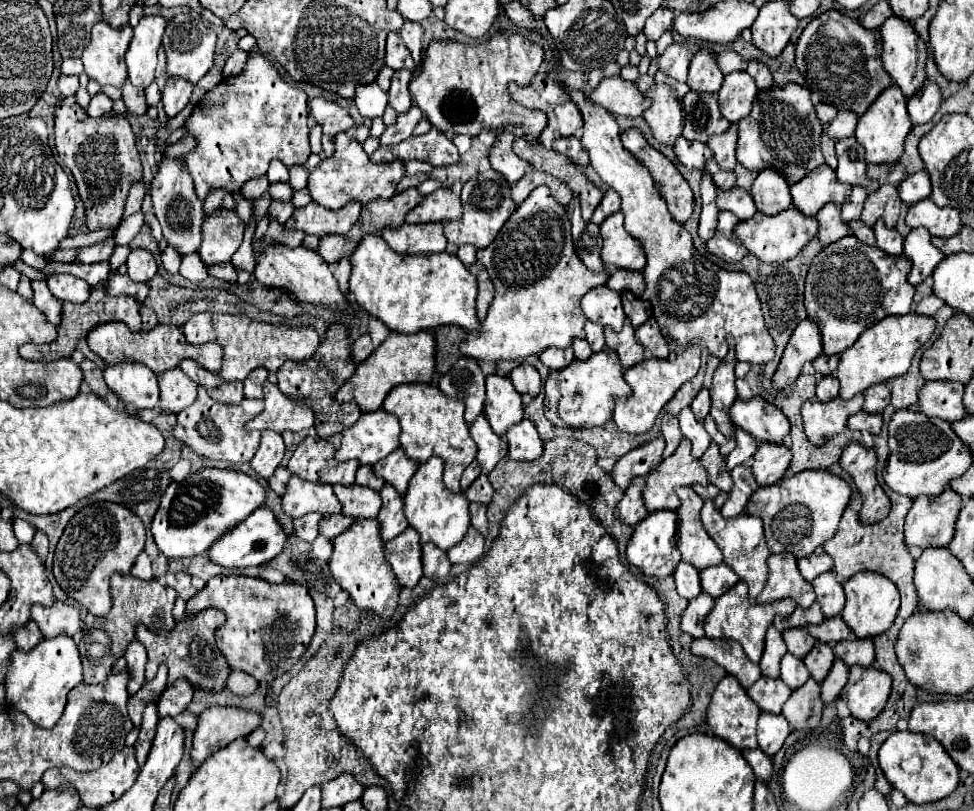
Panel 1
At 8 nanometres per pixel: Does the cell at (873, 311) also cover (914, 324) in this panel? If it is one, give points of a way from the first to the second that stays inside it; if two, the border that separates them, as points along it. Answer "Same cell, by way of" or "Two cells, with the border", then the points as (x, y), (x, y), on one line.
Two cells, with the border (840, 354), (846, 351), (848, 347), (851, 347), (868, 327), (879, 323), (886, 317), (907, 315), (913, 310)

